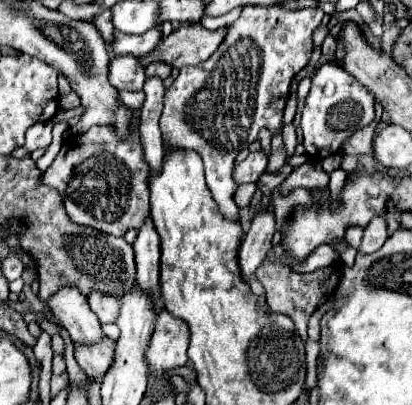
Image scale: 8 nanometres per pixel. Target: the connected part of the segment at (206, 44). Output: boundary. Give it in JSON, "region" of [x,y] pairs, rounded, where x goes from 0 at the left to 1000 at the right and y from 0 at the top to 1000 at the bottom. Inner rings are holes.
{"region":[[[490,59],[437,64],[432,74],[422,74],[413,89],[393,99],[393,119],[383,119],[374,138],[350,138],[340,148],[345,158],[364,158],[369,148],[398,148],[427,168],[476,163],[524,128],[544,89],[549,89],[549,69],[529,69],[510,79]]]}

